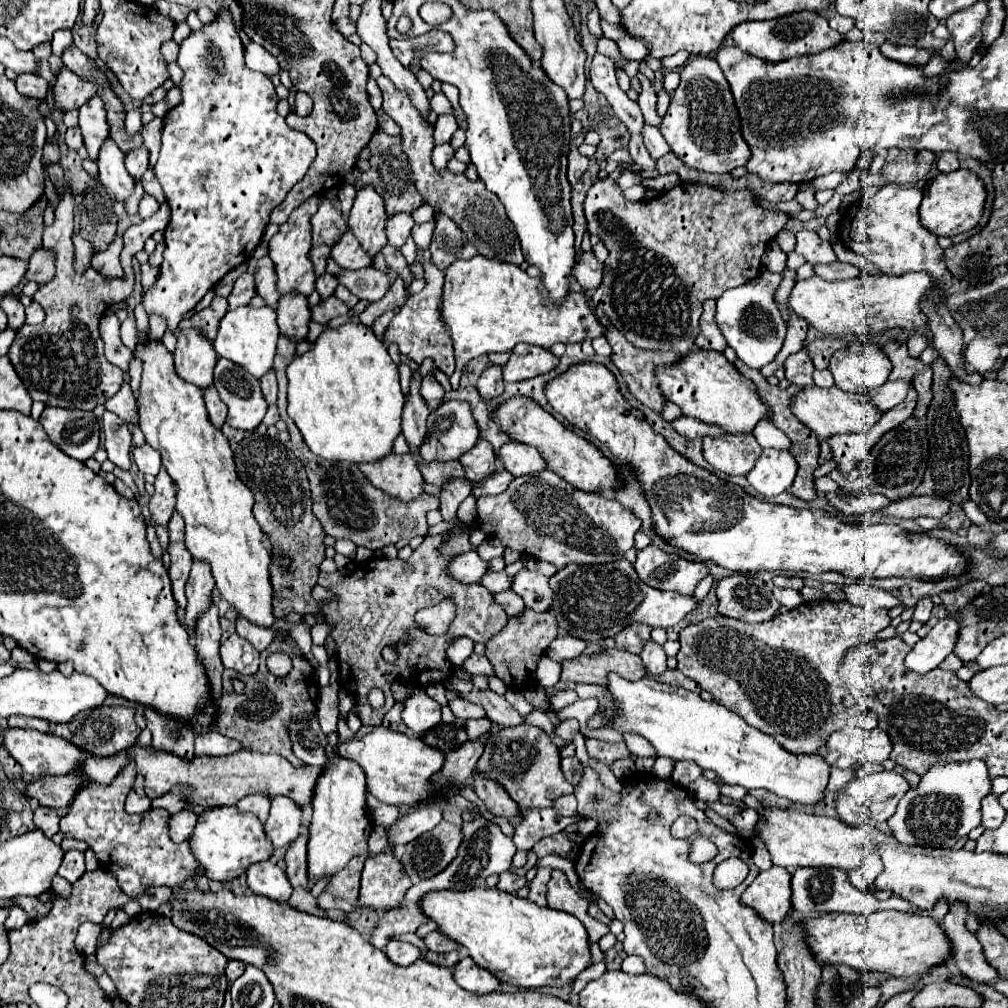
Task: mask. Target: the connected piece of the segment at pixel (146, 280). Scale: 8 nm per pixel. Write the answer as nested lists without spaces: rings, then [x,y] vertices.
[[[148,263],[143,264],[140,266],[140,272],[142,287],[144,290],[147,290],[155,283],[157,275],[159,275],[159,267],[153,267]]]

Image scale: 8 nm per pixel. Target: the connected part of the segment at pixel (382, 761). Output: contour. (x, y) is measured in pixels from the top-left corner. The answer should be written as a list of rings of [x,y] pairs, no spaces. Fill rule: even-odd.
[[[383,725],[361,727],[353,739],[339,745],[339,753],[345,759],[357,761],[367,775],[367,791],[387,805],[429,805],[445,801],[433,775],[445,765],[443,751],[423,743],[419,737],[407,737],[405,733],[391,731]]]

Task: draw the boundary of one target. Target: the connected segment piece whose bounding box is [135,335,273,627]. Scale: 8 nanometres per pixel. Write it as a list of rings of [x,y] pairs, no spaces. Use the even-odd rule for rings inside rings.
[[[149,335],[137,343],[135,357],[143,361],[143,375],[139,385],[139,417],[141,417],[141,431],[147,443],[161,453],[161,463],[169,477],[177,487],[177,511],[185,519],[185,545],[195,559],[207,559],[211,563],[211,571],[217,583],[219,593],[249,621],[271,627],[273,625],[273,607],[271,607],[271,583],[269,583],[269,563],[271,553],[265,547],[265,535],[255,523],[253,517],[253,495],[251,491],[239,481],[233,453],[229,447],[227,437],[215,429],[207,417],[207,409],[203,403],[203,391],[191,383],[179,379],[173,367],[173,353],[165,349],[163,341],[151,341]]]

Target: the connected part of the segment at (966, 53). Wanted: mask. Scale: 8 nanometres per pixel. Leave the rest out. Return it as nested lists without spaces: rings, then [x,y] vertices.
[[[977,1],[969,11],[961,11],[951,15],[951,19],[945,21],[953,43],[955,43],[955,53],[957,59],[953,61],[955,65],[969,63],[977,45],[981,43],[981,25],[983,19],[987,17],[987,1]]]

